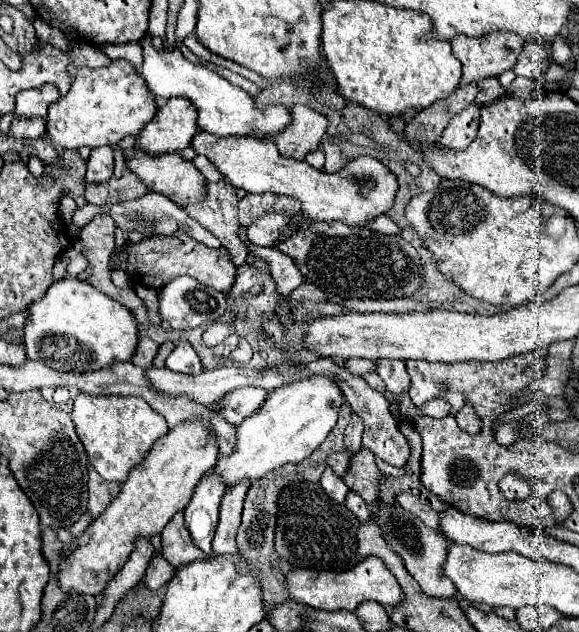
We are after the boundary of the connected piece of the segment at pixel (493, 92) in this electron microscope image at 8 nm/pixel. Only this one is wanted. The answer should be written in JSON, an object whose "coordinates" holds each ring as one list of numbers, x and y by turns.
{"coordinates":[[486,77,482,81,476,81,478,83,478,95,474,99,474,103,478,103,480,107,486,105,486,103,492,103,496,101,498,97,502,97,506,91,500,87,498,79,496,77]]}

